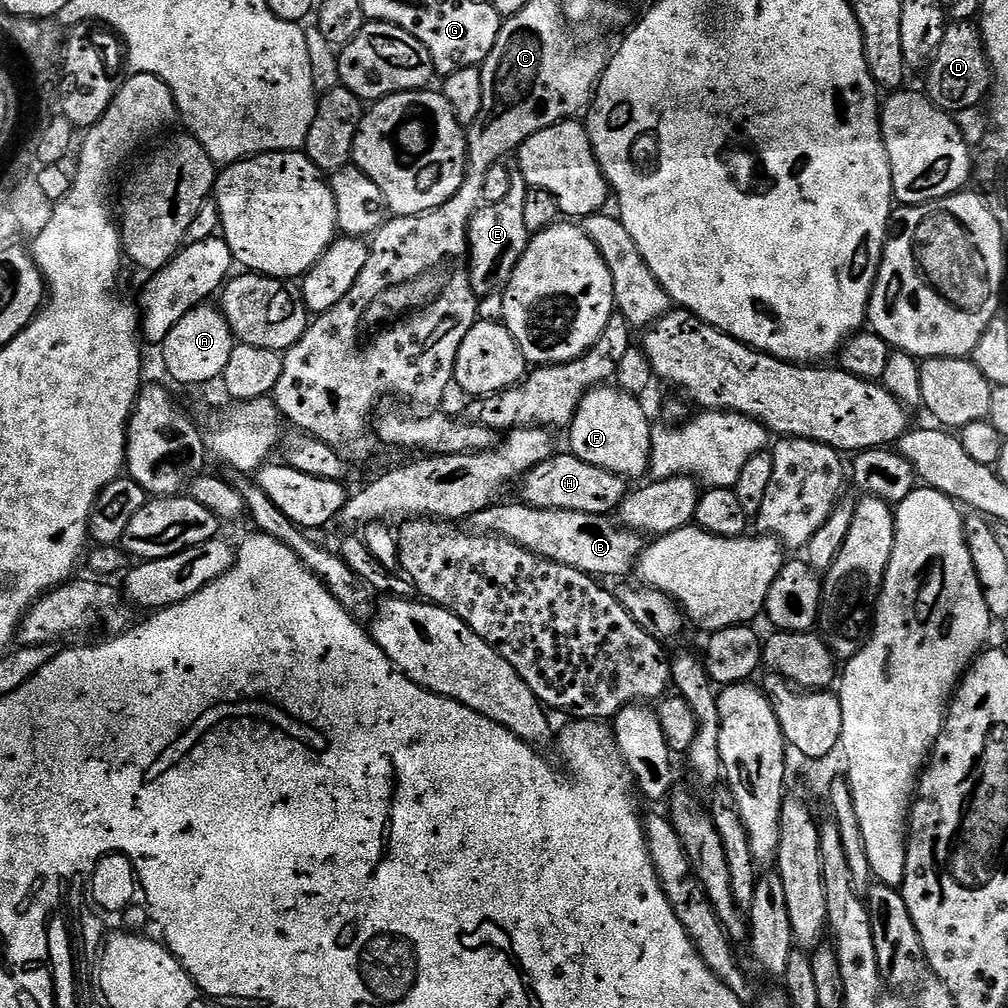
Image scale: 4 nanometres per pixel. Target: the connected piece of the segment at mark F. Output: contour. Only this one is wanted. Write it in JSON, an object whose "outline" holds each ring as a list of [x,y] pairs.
{"outline":[[[601,386],[593,388],[582,398],[578,410],[574,414],[570,427],[567,429],[568,444],[571,455],[582,458],[590,466],[598,466],[602,470],[610,470],[616,476],[623,476],[629,481],[639,476],[649,475],[651,462],[651,428],[653,421],[648,420],[648,412],[640,405],[641,401],[628,392],[615,386]]]}

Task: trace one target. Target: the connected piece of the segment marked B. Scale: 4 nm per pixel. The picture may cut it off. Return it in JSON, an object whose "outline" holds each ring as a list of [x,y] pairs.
{"outline":[[[497,502],[491,504],[486,510],[481,512],[475,512],[473,516],[470,517],[470,528],[471,531],[477,534],[491,534],[493,536],[503,536],[505,540],[512,540],[518,546],[522,546],[526,550],[530,550],[534,554],[538,554],[542,558],[547,560],[553,560],[558,562],[562,566],[570,566],[574,570],[579,572],[585,572],[586,575],[593,578],[604,578],[600,576],[624,576],[633,571],[636,566],[637,560],[640,558],[641,552],[644,551],[646,547],[646,540],[641,533],[633,532],[631,528],[626,528],[621,526],[615,519],[609,518],[608,516],[599,516],[598,514],[582,514],[581,512],[575,512],[574,510],[542,510],[541,508],[535,508],[529,504],[523,502],[515,502],[516,504],[504,504],[505,502]]]}

